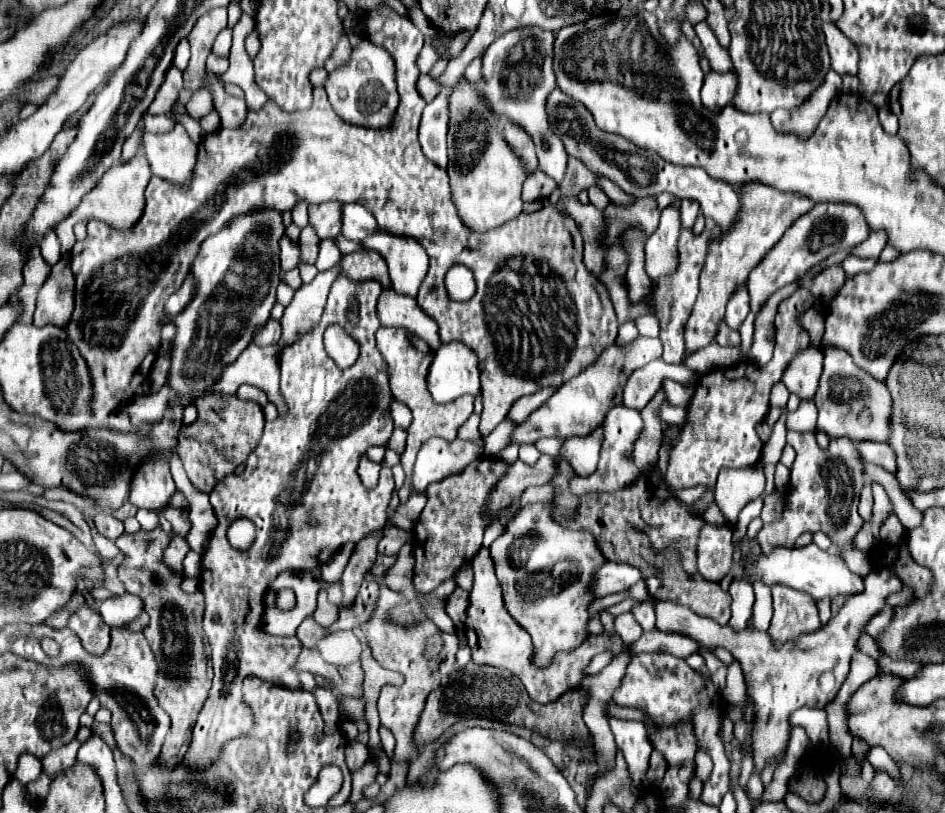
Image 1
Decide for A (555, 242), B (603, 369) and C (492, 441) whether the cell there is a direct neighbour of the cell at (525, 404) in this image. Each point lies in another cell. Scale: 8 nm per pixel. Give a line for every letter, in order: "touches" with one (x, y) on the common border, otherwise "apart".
A: touches (529, 394)
B: touches (536, 409)
C: touches (511, 420)

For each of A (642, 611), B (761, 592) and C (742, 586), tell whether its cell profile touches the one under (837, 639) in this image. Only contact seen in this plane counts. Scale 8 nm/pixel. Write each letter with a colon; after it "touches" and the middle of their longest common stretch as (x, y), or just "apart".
A: touches (655, 615)
B: touches (757, 629)
C: touches (737, 630)

